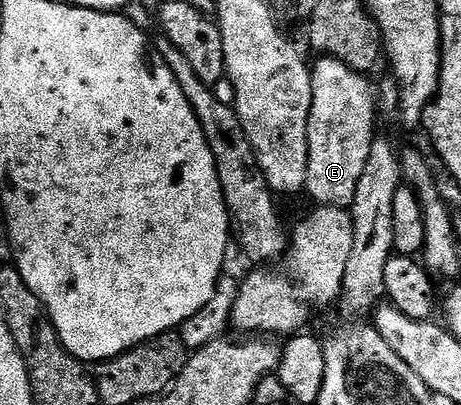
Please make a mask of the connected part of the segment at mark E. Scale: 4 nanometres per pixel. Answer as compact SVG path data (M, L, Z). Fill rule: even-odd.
M318 57L312 63L313 99L309 113L309 163L305 190L314 198L314 203L323 206L352 207L355 190L359 188L359 176L367 168L367 156L371 156L371 144L375 137L373 121L379 115L379 106L375 101L375 86L368 82L360 70L353 70L337 58Z

